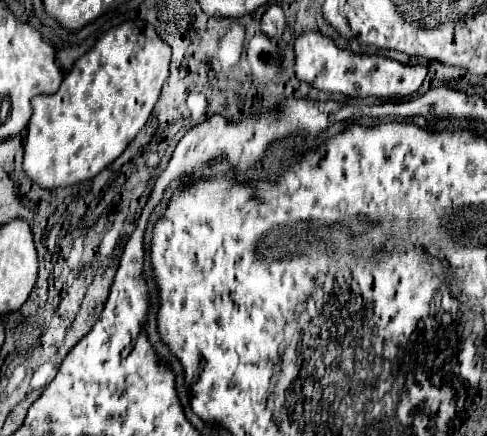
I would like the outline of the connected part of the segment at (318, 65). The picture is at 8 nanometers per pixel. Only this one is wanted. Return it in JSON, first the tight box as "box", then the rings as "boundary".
{"box":[294,32,428,98],"boundary":[[[320,32],[302,34],[294,44],[294,56],[294,74],[300,82],[306,82],[316,90],[336,92],[348,98],[406,98],[420,88],[422,80],[428,74],[428,68],[424,64],[406,66],[382,56],[356,56],[352,52],[344,52]]]}

